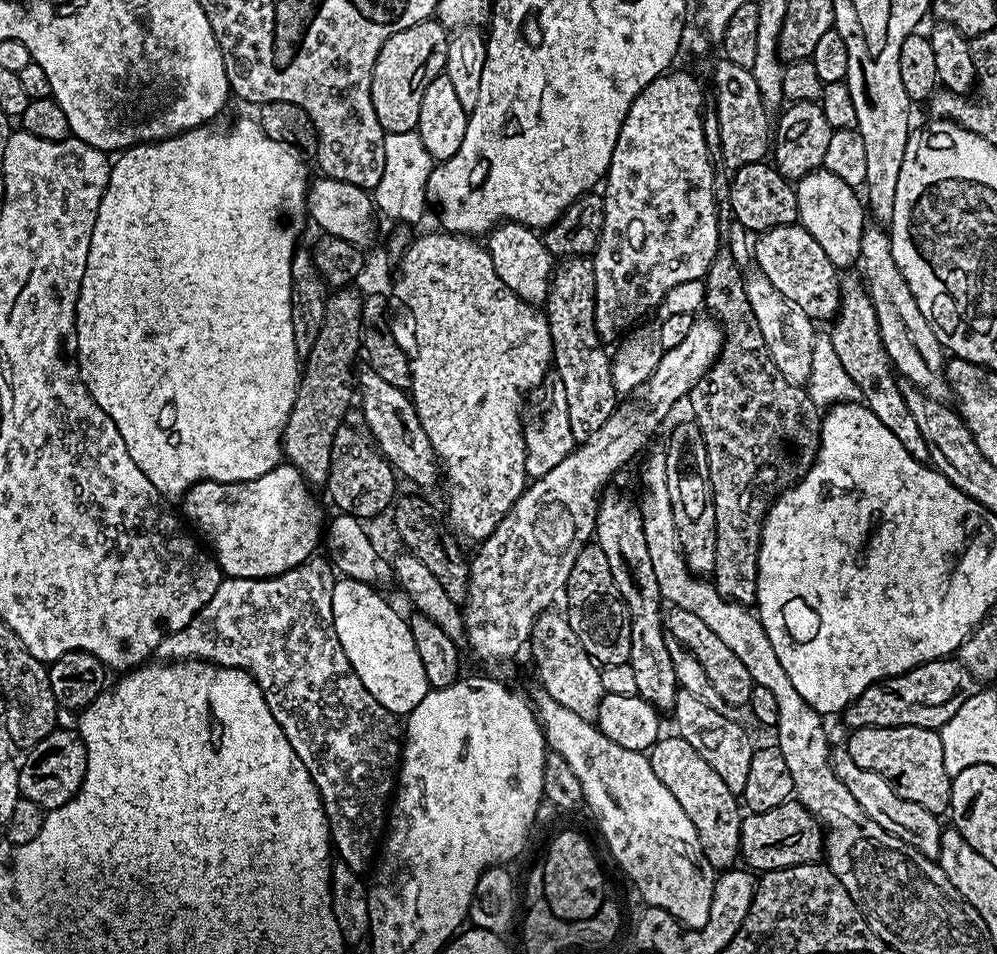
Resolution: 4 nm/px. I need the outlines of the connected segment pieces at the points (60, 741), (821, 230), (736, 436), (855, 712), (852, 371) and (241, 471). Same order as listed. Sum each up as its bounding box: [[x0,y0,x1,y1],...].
[[20,726,88,810],[794,166,866,270],[692,247,822,606],[842,658,981,730],[830,271,929,461],[76,120,310,498]]

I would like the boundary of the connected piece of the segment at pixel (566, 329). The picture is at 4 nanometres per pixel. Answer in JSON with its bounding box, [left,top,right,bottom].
[546,256,618,442]

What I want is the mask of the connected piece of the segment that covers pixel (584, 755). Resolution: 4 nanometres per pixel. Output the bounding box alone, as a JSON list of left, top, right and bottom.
[534,694,714,929]

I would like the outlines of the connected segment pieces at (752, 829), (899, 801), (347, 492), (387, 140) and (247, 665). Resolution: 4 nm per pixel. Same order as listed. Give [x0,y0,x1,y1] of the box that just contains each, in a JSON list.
[[739,798,824,873],[832,747,942,857],[326,426,398,522],[372,132,432,224],[154,558,402,874]]

